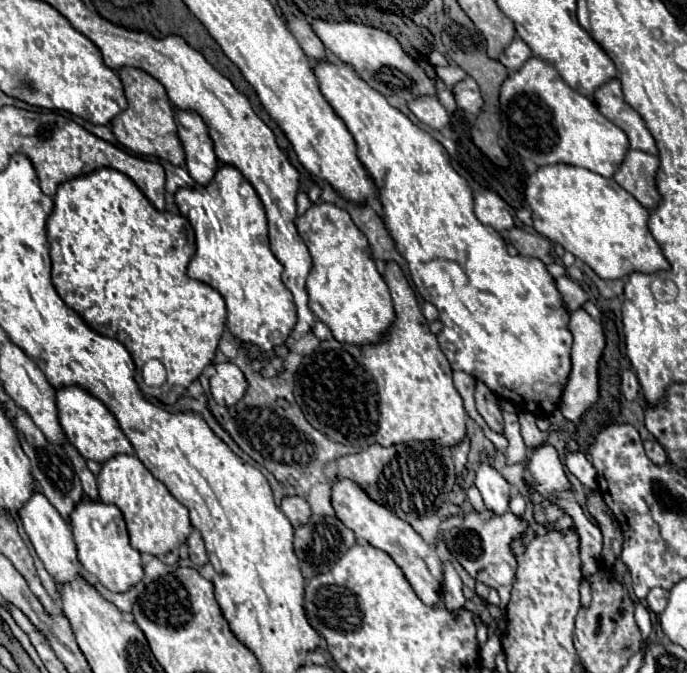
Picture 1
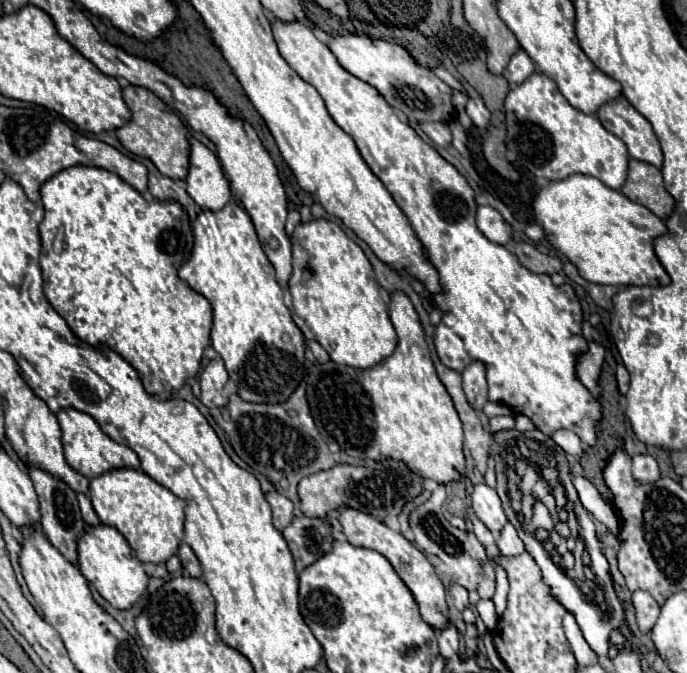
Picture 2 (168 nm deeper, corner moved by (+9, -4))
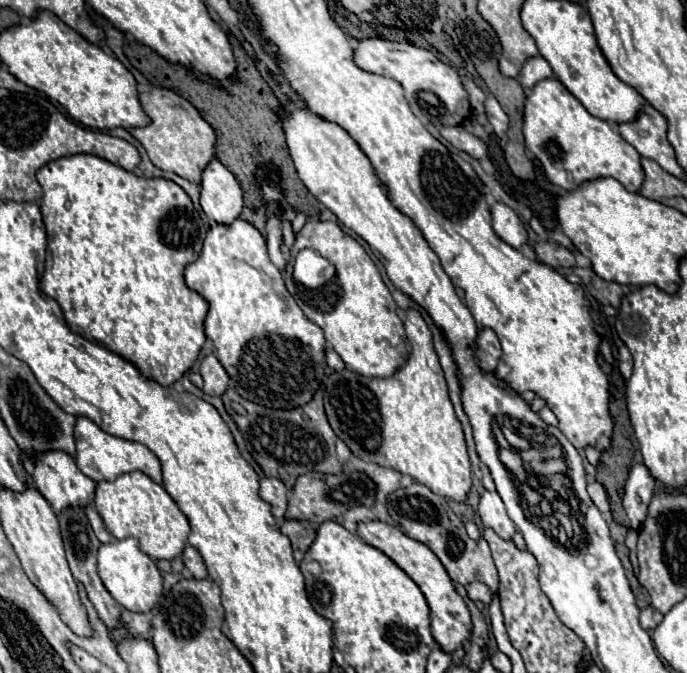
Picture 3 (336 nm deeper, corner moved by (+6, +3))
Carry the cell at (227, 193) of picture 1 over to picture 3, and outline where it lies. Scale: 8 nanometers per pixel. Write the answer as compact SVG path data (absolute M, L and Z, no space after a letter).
M245 220L231 226L215 224L199 258L185 268L185 280L209 304L205 334L213 340L215 354L239 396L275 410L295 410L313 400L325 372L327 342L323 330L303 316L287 292L255 226Z

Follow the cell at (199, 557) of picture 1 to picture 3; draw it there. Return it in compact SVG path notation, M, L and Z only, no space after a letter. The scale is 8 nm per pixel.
M185 546L185 552L181 556L181 560L185 562L185 566L189 568L189 572L193 574L193 578L207 578L207 568L205 562L201 558L201 554L193 548L193 546Z

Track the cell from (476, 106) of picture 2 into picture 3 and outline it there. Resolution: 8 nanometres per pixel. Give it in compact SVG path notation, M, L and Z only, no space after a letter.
M489 94L487 100L485 100L485 112L487 112L487 118L489 118L495 134L497 134L499 138L505 138L505 132L507 132L507 128L509 128L509 118L507 118L507 114L503 112L503 108L499 106L499 102L495 100L495 96L491 96L491 94Z

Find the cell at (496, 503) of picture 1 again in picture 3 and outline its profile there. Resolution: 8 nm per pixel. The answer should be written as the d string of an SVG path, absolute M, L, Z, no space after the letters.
M483 492L479 500L479 516L483 520L483 526L495 530L503 540L513 540L515 524L507 516L503 500L497 492Z

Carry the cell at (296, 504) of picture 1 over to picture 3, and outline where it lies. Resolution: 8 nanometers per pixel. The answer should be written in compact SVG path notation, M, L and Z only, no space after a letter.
M261 478L259 496L271 506L271 512L277 520L283 520L287 510L287 488L279 478Z

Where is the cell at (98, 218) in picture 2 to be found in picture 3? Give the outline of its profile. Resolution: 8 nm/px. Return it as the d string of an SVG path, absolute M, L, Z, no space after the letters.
M93 154L51 160L39 168L37 182L43 188L41 214L49 246L41 290L57 300L73 332L119 354L147 380L161 386L177 382L197 360L205 342L203 320L207 316L205 298L189 290L183 278L185 266L197 260L207 234L191 198L171 180L139 178Z

